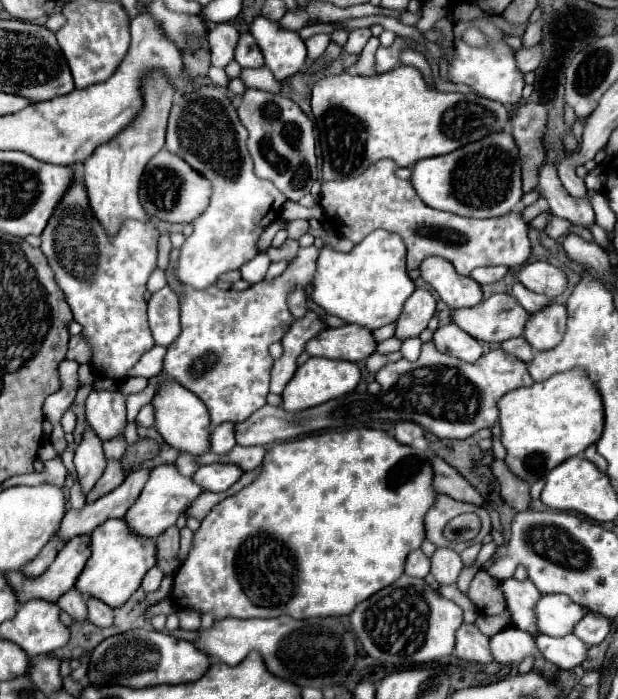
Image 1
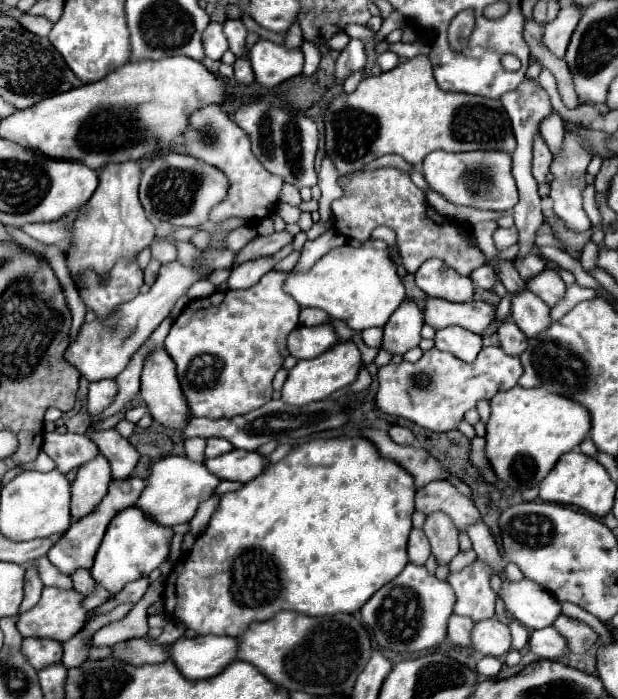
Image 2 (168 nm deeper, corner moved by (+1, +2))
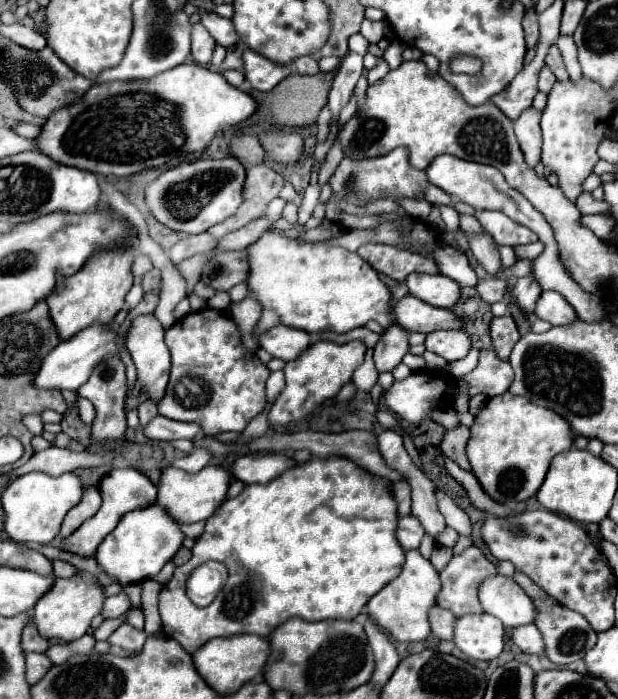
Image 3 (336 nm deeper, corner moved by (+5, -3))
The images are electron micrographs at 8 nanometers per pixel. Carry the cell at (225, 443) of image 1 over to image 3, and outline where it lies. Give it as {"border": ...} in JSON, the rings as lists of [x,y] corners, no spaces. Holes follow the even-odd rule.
{"border":[[[193,449],[187,457],[183,459],[175,459],[171,465],[173,467],[179,467],[183,471],[189,471],[189,473],[197,473],[201,471],[207,463],[209,463],[209,453],[205,453],[205,449]]]}

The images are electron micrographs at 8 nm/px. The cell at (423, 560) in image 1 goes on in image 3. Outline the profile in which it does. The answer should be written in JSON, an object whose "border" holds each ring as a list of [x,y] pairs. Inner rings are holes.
{"border":[[[413,515],[399,517],[399,521],[397,521],[397,541],[401,543],[403,549],[419,549],[423,535],[425,535],[425,529],[419,523],[417,517],[413,517]]]}

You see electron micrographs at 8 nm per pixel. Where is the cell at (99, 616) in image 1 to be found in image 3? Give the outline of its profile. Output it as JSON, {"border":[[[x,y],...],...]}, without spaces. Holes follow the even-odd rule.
{"border":[[[53,559],[51,563],[53,563],[53,573],[55,573],[55,577],[71,577],[71,575],[77,571],[71,563],[61,561],[61,559]]]}

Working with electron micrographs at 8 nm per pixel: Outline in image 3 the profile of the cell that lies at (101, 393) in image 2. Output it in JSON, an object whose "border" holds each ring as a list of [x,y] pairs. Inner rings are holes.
{"border":[[[107,357],[105,361],[101,361],[87,383],[83,383],[77,393],[85,399],[89,399],[97,411],[93,427],[91,427],[92,445],[100,443],[104,440],[124,440],[125,429],[127,429],[125,397],[127,397],[127,377],[125,377],[125,365],[121,363],[121,359],[115,357]]]}

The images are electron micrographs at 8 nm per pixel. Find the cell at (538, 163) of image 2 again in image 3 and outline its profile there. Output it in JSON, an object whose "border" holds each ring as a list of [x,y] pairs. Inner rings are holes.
{"border":[[[535,107],[525,109],[519,119],[515,121],[515,135],[519,139],[519,145],[525,153],[525,161],[535,167],[541,159],[541,129],[539,129],[541,111]]]}

